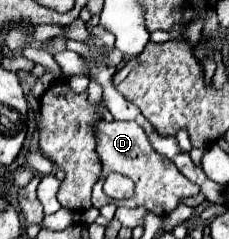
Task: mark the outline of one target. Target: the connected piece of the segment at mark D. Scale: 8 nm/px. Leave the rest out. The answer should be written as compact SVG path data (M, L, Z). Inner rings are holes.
M101 119L95 123L93 133L97 139L95 149L97 149L97 155L99 155L101 165L103 165L101 177L93 187L93 207L101 209L107 203L115 203L119 207L121 205L123 207L145 207L157 215L167 215L181 203L181 199L199 193L199 187L195 183L191 183L185 175L181 175L179 169L167 157L159 155L151 147L145 131L139 125L135 125L131 121L103 121ZM111 171L127 175L135 183L135 195L133 197L129 197L125 201L115 201L103 193L105 175Z

